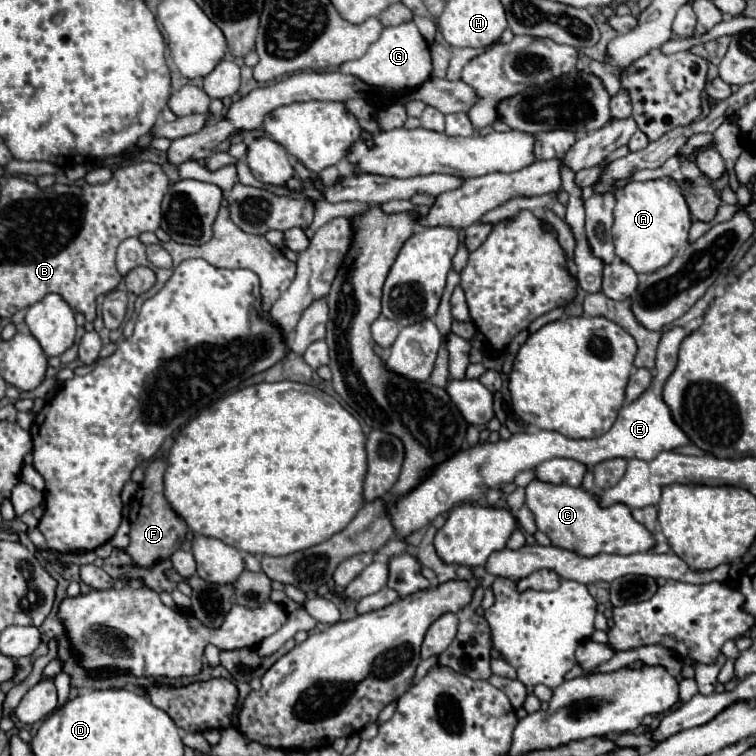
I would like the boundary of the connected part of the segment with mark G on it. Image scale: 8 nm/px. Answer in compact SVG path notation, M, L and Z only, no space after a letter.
M404 22L392 28L384 28L382 36L370 46L370 50L360 60L344 62L340 70L344 74L358 76L366 84L380 88L384 92L398 92L398 90L410 90L414 86L420 86L426 78L430 78L432 60L430 60L430 50L426 46L426 40L418 32L416 24Z

